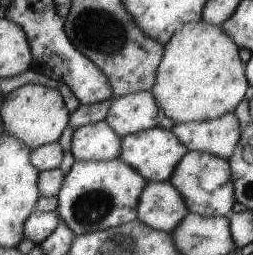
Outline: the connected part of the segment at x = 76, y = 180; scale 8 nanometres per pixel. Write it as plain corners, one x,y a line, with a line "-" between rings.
120,159
73,163
58,195
57,214
78,236
103,231
137,218
137,204
148,181

